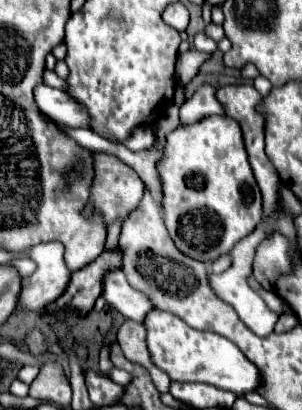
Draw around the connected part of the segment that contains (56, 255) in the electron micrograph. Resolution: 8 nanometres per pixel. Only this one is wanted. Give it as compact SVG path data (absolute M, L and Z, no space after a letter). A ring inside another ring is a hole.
M60 242L34 246L30 250L30 258L38 268L30 278L22 280L20 302L28 310L42 310L64 294L72 272L64 262L64 246Z

